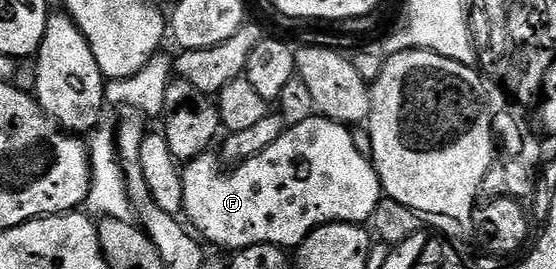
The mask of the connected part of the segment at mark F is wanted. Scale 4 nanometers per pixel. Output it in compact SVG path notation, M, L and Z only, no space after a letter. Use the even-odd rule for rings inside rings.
M313 115L285 128L278 143L270 143L266 151L235 166L231 172L225 171L221 162L212 158L211 152L203 153L201 157L187 162L182 169L183 216L188 217L187 224L193 230L196 228L195 232L209 246L212 244L220 249L239 251L255 245L299 247L320 225L367 222L382 200L380 176L365 150L363 153L356 146L348 129L351 128L347 124L332 121L323 115Z

